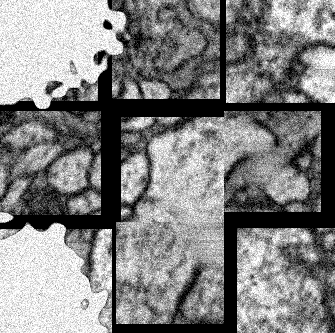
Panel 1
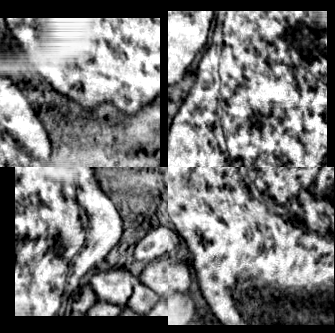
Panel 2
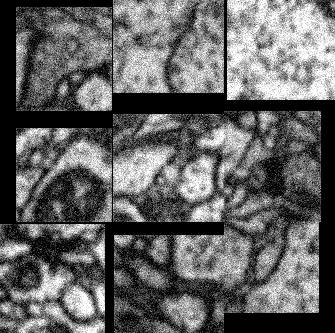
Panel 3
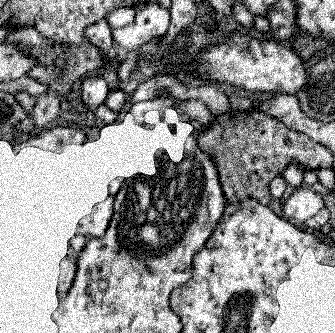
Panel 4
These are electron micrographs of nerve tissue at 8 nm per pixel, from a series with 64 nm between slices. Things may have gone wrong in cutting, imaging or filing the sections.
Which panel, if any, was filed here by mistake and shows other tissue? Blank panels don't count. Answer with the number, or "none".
2

